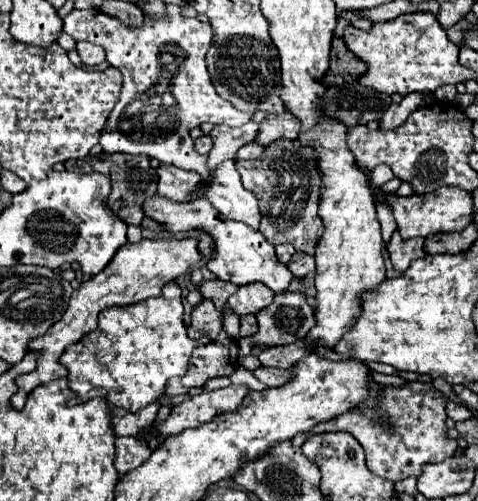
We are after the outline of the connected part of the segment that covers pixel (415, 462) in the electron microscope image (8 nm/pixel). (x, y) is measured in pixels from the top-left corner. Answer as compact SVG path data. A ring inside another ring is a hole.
M409 382L399 388L385 386L383 396L379 400L375 400L375 392L373 392L371 398L365 404L361 404L357 410L337 416L333 420L335 424L331 422L321 424L313 432L317 434L317 432L343 430L353 434L365 450L367 468L381 478L399 482L409 476L419 476L423 464L441 462L455 454L457 440L447 438L445 420L447 420L445 400L439 394L439 390L435 390L431 382L427 384ZM341 418L343 424L337 424L341 422Z

